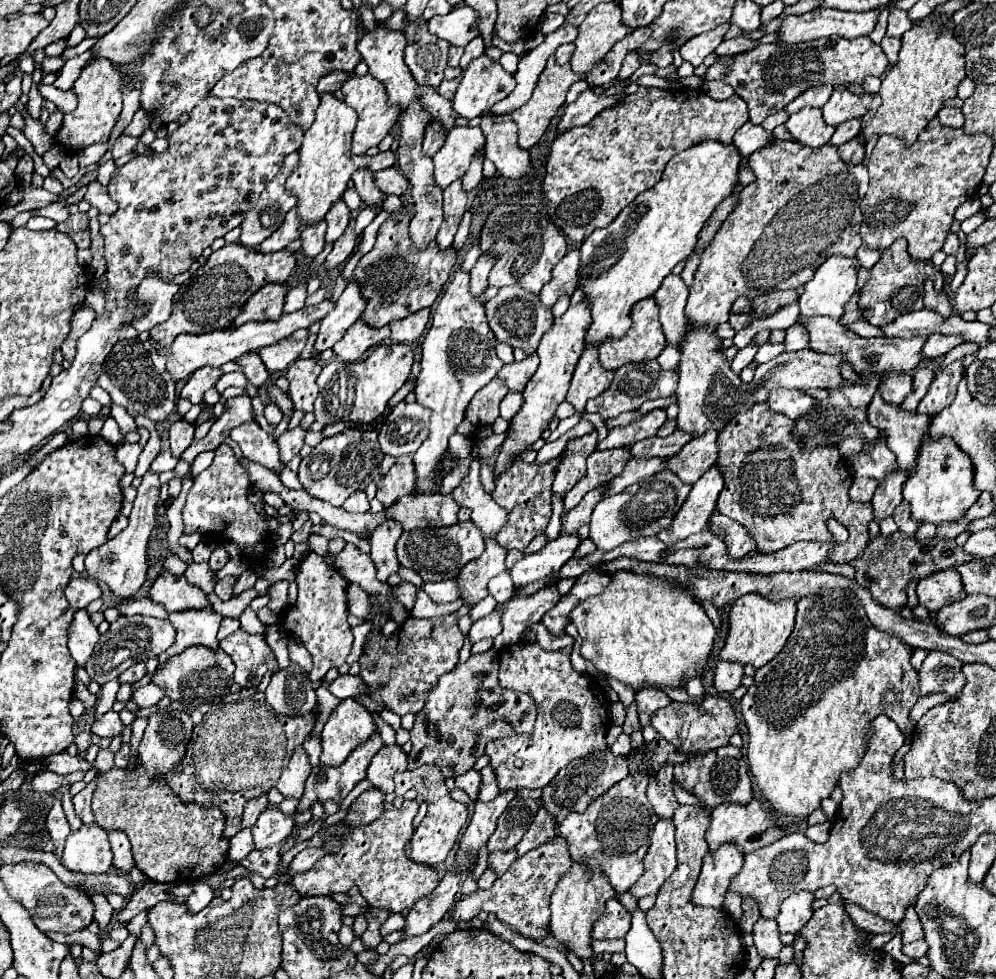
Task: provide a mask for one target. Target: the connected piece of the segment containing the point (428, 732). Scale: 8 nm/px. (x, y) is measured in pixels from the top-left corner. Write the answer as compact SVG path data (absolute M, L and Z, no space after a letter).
M489 649L471 655L469 661L459 663L451 673L443 675L427 697L421 713L417 713L411 729L413 749L409 753L409 769L423 763L437 765L445 777L457 777L471 769L485 753L485 745L499 737L531 733L535 723L535 703L529 695L503 688L497 681L499 653Z

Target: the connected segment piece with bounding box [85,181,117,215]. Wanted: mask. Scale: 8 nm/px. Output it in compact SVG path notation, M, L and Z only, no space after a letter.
M93 181L93 183L87 187L85 199L87 199L93 207L97 207L101 213L113 215L115 209L117 209L115 201L111 201L111 195L107 193L107 187L101 185L101 183L97 183L97 181Z

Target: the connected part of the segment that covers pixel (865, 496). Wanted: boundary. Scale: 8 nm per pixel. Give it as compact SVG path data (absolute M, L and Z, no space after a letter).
M857 477L849 489L849 497L851 501L871 501L875 489L877 489L877 481L869 479L869 477Z

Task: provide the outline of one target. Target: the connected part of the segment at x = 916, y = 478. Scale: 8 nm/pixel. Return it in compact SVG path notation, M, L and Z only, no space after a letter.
M925 437L919 449L917 469L905 481L903 497L911 507L911 519L917 523L941 525L961 521L967 509L979 499L979 493L973 489L973 465L969 457L947 437L939 441Z

